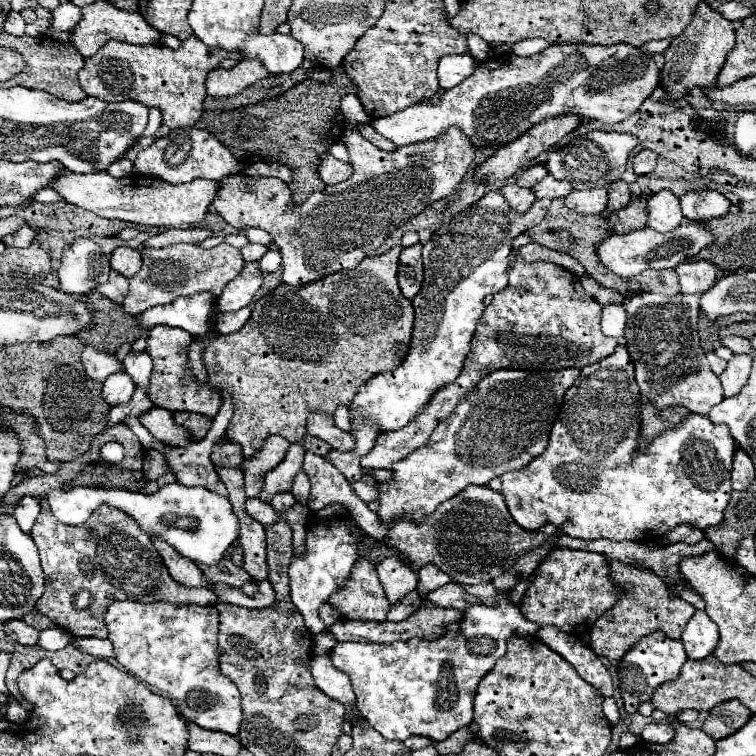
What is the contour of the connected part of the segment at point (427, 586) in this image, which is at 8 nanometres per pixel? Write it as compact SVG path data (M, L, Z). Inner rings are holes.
M427 564L427 566L422 567L418 571L418 578L416 590L420 596L439 588L439 586L443 586L441 582L445 582L445 584L451 582L451 578L443 570L433 566L433 564Z

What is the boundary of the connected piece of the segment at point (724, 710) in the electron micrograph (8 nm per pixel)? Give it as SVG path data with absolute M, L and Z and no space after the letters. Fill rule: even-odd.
M727 700L709 710L709 716L703 722L701 730L711 734L715 740L723 740L725 736L731 736L733 732L741 730L747 724L749 716L749 708L743 706L739 700Z

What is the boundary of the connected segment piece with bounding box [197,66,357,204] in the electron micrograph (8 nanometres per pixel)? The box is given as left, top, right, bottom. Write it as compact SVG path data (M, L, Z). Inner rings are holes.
M337 66L337 70L331 72L333 78L327 84L305 80L275 100L263 100L237 110L203 112L197 126L217 136L243 166L253 162L276 162L289 166L293 170L289 190L293 194L293 202L301 204L309 194L325 188L323 182L319 184L319 160L323 154L329 154L329 146L335 144L345 132L341 98L347 94L357 94L357 88L345 74L343 66Z

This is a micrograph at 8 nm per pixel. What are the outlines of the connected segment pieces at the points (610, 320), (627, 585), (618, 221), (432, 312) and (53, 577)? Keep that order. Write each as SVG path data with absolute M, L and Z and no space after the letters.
M613 304L613 306L603 306L601 312L601 330L607 336L613 338L623 338L625 332L625 322L627 322L627 314L623 304Z
M613 562L611 566L611 578L617 586L621 586L627 594L617 600L617 604L607 610L603 616L599 616L595 620L595 624L591 626L589 634L591 634L591 650L599 656L605 656L613 666L617 666L623 654L627 654L627 650L637 644L641 638L649 636L651 632L665 632L669 638L679 640L689 618L695 614L695 608L687 602L683 602L681 598L675 598L669 594L669 590L665 588L665 584L661 580L657 580L649 570L639 570L633 566L623 566L621 562Z
M633 198L623 210L617 210L607 216L615 234L625 234L645 226L645 198Z
M493 190L479 202L465 208L449 224L443 224L431 236L431 240L423 244L425 280L419 294L413 298L415 328L409 352L395 370L373 376L355 394L349 408L349 432L355 438L355 448L349 452L329 450L329 454L323 456L341 474L345 474L353 486L353 492L363 502L377 498L377 480L361 476L363 468L359 464L359 450L373 450L381 432L407 426L407 422L411 422L427 406L439 388L451 384L459 376L469 354L469 342L473 338L475 324L485 310L483 298L507 286L507 258L513 238L537 226L545 218L549 206L549 198L535 200L525 214L517 214L509 210L501 190Z
M99 506L91 518L81 526L67 526L53 518L51 512L39 512L31 538L35 540L41 566L45 572L45 594L37 600L35 610L47 616L53 624L67 630L71 636L79 638L107 638L107 628L103 622L105 610L117 600L133 600L133 602L169 602L169 604L197 604L197 606L213 606L217 596L209 588L193 588L189 592L187 586L173 582L169 576L159 552L153 548L149 534L145 534L129 514L117 510L113 506Z

